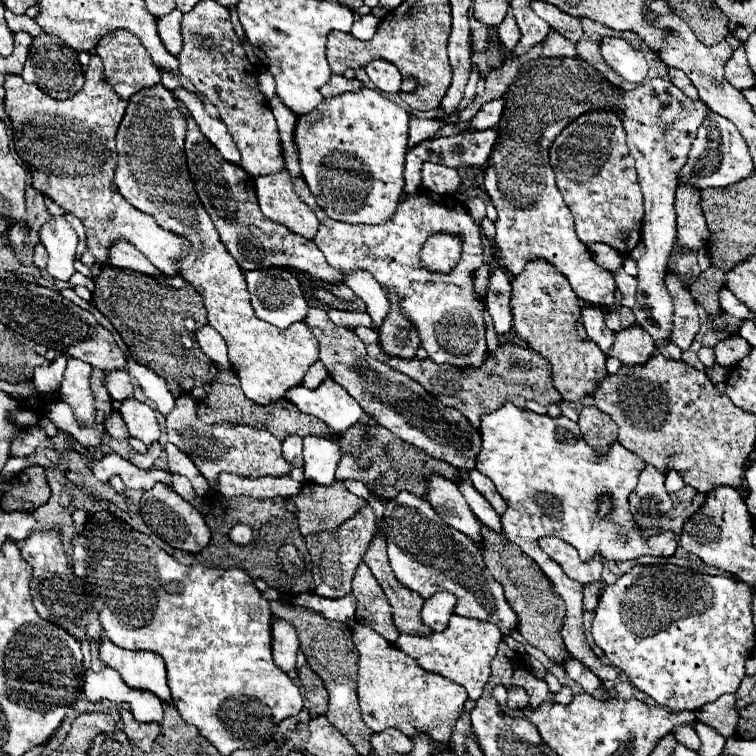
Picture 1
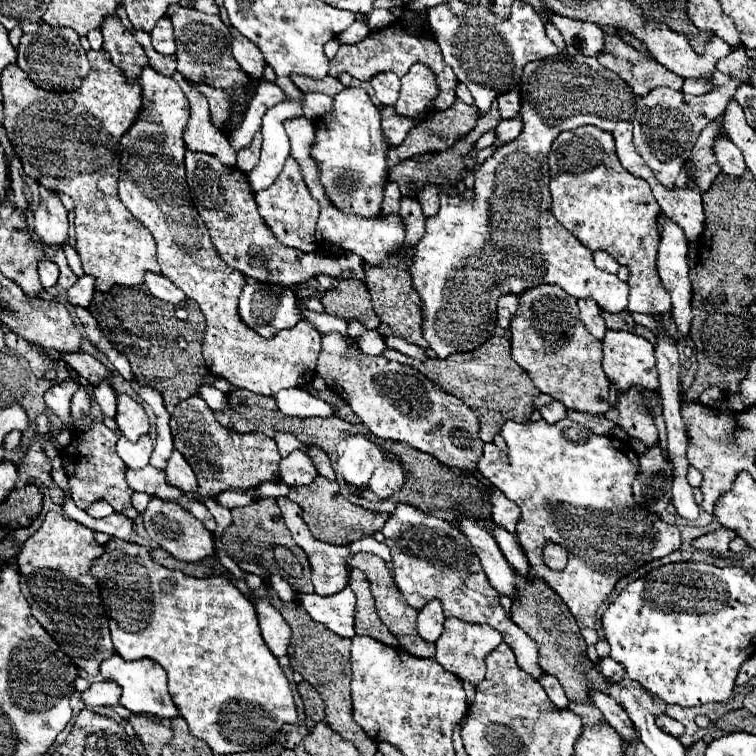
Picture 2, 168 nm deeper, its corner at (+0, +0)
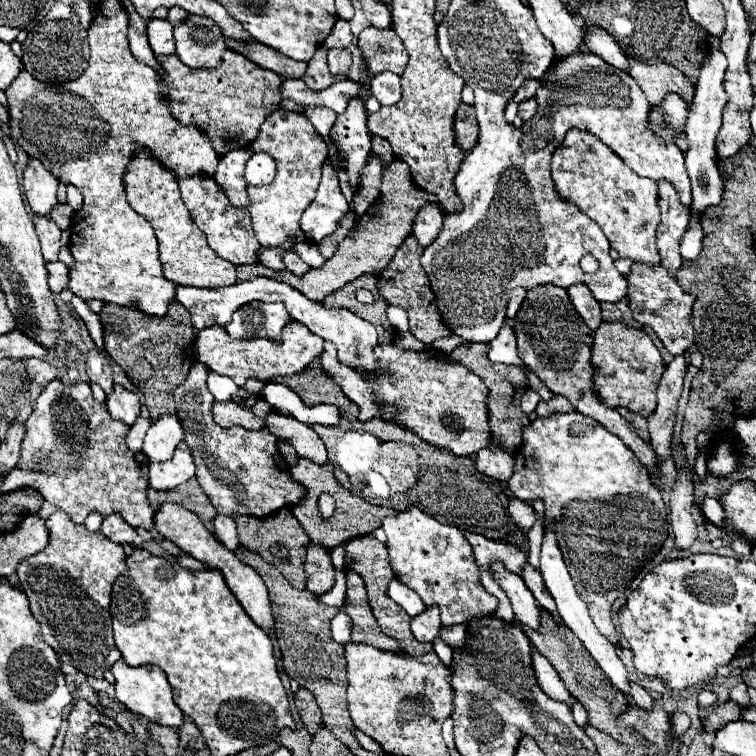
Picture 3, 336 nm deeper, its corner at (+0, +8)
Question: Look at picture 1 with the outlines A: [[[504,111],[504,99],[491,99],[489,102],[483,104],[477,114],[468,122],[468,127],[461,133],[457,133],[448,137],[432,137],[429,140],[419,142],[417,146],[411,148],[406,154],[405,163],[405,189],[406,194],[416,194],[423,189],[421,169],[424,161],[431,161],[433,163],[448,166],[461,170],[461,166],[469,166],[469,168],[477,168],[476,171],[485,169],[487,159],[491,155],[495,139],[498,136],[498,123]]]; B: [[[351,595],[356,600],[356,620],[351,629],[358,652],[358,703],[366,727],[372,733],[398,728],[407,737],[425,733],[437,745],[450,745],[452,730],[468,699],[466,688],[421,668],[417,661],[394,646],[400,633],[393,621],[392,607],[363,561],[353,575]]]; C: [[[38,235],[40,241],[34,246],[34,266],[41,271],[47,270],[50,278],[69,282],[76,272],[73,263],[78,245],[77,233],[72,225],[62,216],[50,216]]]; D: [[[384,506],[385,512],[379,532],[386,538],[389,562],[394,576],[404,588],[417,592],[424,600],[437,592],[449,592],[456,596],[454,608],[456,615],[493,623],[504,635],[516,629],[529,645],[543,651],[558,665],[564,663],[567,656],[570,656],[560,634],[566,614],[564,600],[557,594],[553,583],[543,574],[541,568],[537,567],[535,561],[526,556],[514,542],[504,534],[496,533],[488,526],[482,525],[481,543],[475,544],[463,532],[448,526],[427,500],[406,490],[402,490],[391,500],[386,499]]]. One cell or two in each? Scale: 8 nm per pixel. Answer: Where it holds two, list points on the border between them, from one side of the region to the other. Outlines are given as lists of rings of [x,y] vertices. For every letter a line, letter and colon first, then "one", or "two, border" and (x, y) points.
A: two, border (497, 127), (479, 130), (467, 128)
B: two, border (355, 622), (371, 627), (389, 642), (393, 643)
C: two, border (40, 240), (47, 255), (46, 269)
D: two, border (478, 545), (489, 574), (503, 589), (504, 598), (516, 616), (516, 628)

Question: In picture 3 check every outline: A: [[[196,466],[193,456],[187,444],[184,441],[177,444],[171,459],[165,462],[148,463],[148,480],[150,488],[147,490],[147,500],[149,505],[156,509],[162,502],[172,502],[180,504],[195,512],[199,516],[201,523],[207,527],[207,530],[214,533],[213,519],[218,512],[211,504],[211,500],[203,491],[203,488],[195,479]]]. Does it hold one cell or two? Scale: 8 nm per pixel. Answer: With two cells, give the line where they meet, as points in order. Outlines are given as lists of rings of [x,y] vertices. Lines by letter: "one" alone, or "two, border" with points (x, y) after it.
A: two, border (194, 477), (170, 489), (159, 490), (153, 487), (150, 488)

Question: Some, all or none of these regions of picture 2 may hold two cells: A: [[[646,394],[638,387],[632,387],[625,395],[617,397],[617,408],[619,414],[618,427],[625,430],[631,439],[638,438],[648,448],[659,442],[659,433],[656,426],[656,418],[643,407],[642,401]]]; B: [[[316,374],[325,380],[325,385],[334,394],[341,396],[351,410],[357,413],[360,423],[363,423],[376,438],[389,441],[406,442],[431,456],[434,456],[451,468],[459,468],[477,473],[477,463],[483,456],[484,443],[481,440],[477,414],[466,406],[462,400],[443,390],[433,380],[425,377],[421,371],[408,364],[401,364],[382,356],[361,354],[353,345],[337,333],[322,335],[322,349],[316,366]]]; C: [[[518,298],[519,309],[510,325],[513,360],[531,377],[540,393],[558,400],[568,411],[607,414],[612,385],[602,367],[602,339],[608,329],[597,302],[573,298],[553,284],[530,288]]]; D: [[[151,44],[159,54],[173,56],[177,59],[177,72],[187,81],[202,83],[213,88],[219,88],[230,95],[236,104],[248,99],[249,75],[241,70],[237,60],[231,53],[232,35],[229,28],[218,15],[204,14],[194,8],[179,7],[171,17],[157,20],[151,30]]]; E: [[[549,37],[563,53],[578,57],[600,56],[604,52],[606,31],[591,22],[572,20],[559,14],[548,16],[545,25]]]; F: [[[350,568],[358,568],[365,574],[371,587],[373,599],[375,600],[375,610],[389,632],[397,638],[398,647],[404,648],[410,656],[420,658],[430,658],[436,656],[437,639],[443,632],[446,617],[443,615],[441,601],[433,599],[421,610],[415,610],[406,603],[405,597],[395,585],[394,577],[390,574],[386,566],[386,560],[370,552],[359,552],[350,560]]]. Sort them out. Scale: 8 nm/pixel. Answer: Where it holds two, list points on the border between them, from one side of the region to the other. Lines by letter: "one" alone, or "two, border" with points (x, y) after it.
A: one
B: one
C: two, border (577, 299), (576, 303), (581, 322), (593, 336), (601, 341)
D: two, border (170, 17), (173, 36), (175, 54)
E: two, border (548, 22), (552, 23), (562, 36), (565, 52)
F: two, border (418, 611), (415, 623), (416, 632), (426, 641), (434, 643)

